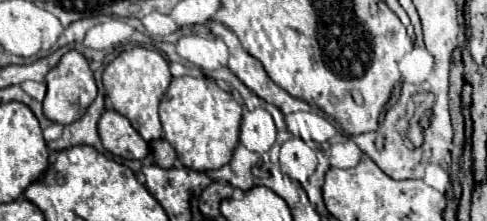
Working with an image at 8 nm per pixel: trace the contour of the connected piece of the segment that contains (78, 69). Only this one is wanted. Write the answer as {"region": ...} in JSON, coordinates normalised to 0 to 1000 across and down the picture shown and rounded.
{"region":[[[142,226],[138,244],[129,244],[121,290],[97,335],[92,380],[97,380],[97,425],[88,452],[88,516],[105,552],[117,552],[117,561],[146,561],[146,552],[162,543],[175,516],[179,480],[199,434],[199,389],[195,389],[195,353],[191,353],[183,271],[158,226]]]}

